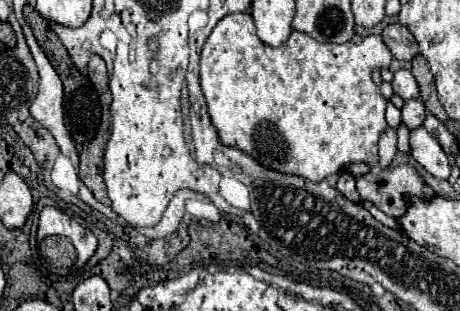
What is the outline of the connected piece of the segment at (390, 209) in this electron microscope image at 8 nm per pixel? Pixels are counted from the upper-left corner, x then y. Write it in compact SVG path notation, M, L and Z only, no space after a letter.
M400 164L400 166L394 166L394 168L386 168L386 170L376 170L376 174L370 172L366 176L360 176L356 186L358 186L362 200L376 204L384 214L394 216L394 218L400 218L406 212L406 208L408 208L406 196L420 196L420 198L428 200L426 192L424 192L426 182L418 174L418 170L410 164Z

